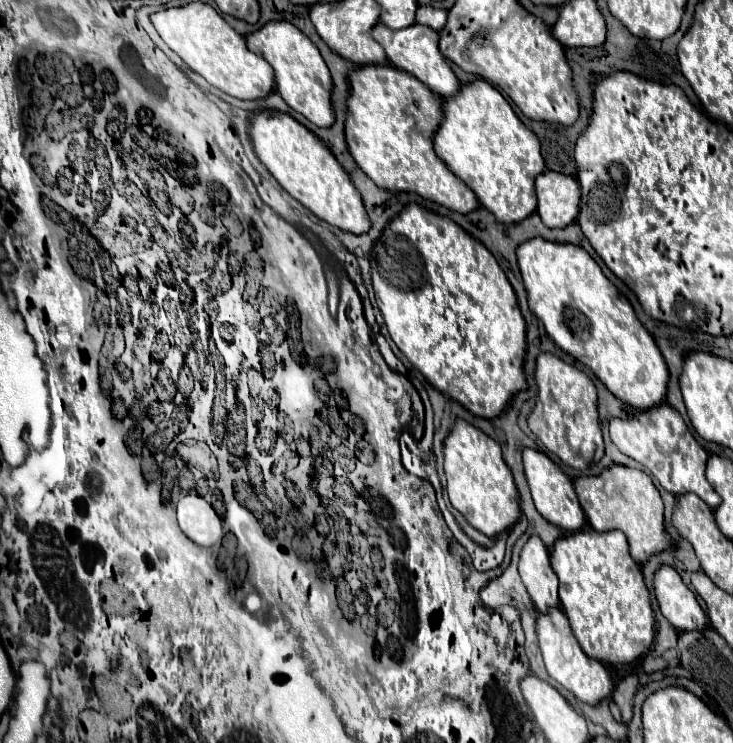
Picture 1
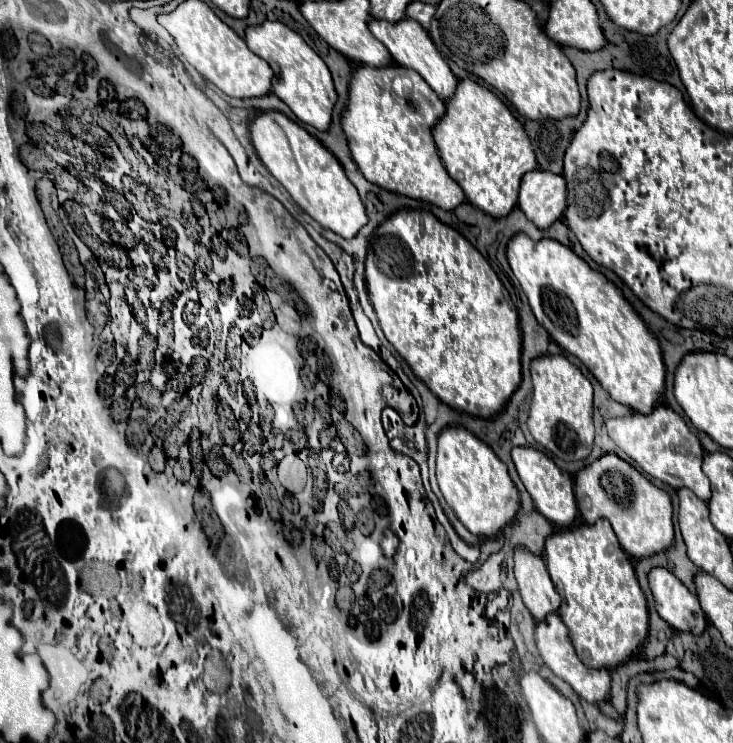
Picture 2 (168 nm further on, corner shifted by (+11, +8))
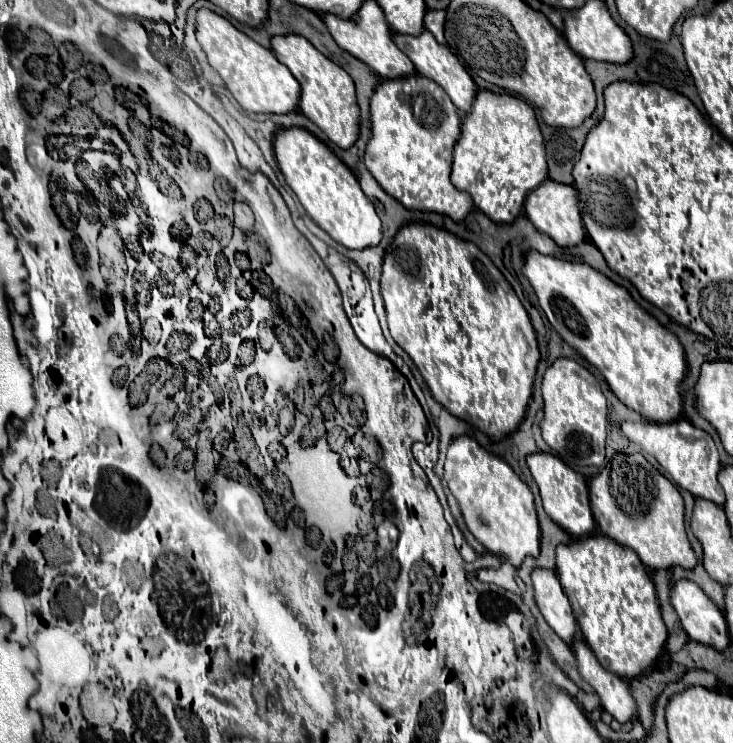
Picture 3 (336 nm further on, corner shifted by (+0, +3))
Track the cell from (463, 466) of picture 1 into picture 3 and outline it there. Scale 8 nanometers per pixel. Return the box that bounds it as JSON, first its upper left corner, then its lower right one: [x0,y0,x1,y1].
[445,436,539,566]

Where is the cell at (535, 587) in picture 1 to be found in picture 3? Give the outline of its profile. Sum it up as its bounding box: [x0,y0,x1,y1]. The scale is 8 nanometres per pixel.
[531,568,577,644]

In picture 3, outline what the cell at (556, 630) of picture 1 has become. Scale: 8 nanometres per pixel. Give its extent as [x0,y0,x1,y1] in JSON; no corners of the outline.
[571,640,635,724]

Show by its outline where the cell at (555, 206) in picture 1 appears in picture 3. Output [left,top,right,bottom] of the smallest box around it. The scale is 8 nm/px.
[525,180,585,246]

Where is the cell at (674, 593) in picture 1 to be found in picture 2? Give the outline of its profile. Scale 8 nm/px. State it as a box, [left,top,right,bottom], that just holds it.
[648,567,706,635]

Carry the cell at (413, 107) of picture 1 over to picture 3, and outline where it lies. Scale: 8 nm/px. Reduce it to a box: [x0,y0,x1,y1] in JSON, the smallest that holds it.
[365,74,473,222]

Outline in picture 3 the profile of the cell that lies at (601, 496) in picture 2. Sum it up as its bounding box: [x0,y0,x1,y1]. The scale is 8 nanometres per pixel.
[589,454,697,568]

